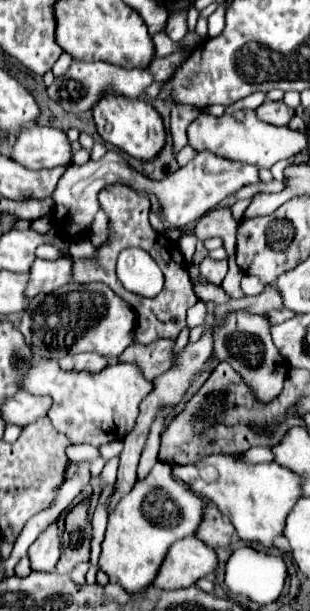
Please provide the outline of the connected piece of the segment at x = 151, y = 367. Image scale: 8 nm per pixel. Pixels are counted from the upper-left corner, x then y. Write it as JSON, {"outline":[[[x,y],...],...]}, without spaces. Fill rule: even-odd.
{"outline":[[[156,340],[152,344],[138,344],[126,348],[126,352],[118,358],[128,364],[136,364],[148,380],[154,380],[162,372],[172,366],[172,348],[176,340]]]}

